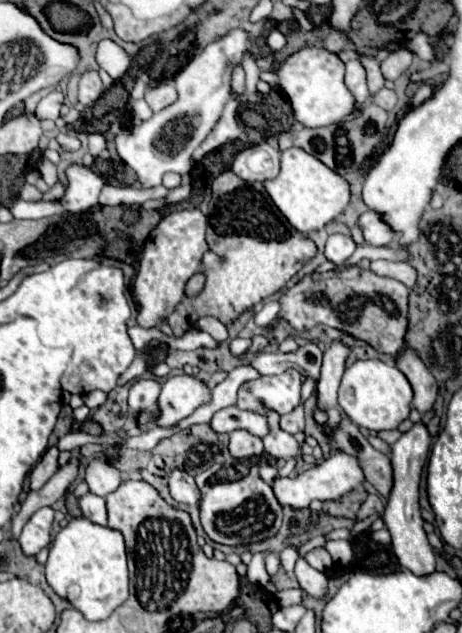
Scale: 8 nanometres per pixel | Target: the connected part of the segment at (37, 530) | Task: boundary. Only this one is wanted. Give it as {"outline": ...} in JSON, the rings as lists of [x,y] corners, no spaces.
{"outline":[[[43,506],[23,526],[19,542],[21,542],[21,548],[27,556],[37,554],[41,548],[45,548],[49,544],[53,518],[55,518],[55,510],[51,506]]]}

